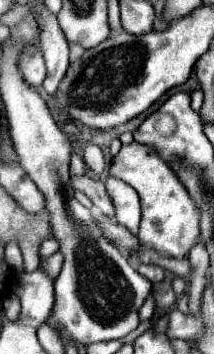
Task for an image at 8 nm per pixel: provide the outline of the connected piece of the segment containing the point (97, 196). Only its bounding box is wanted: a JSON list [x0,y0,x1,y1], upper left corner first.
[71,175,115,219]

